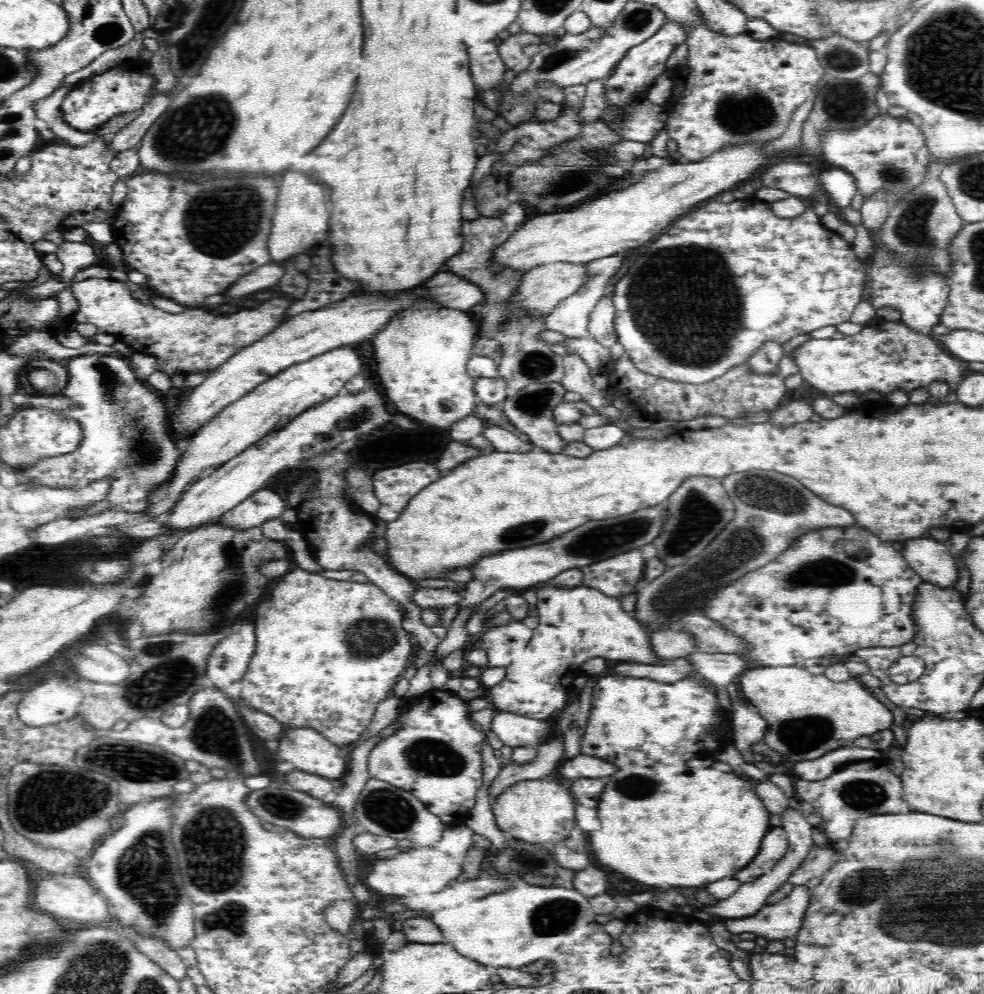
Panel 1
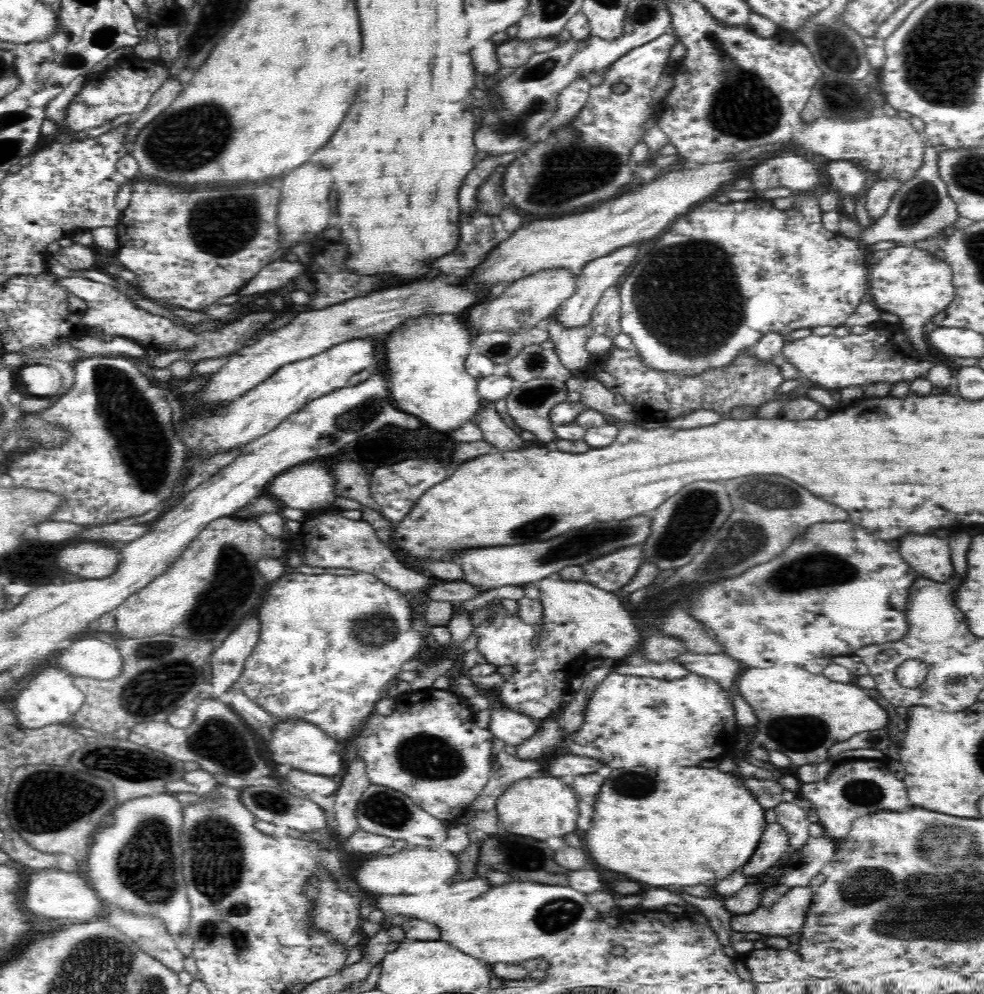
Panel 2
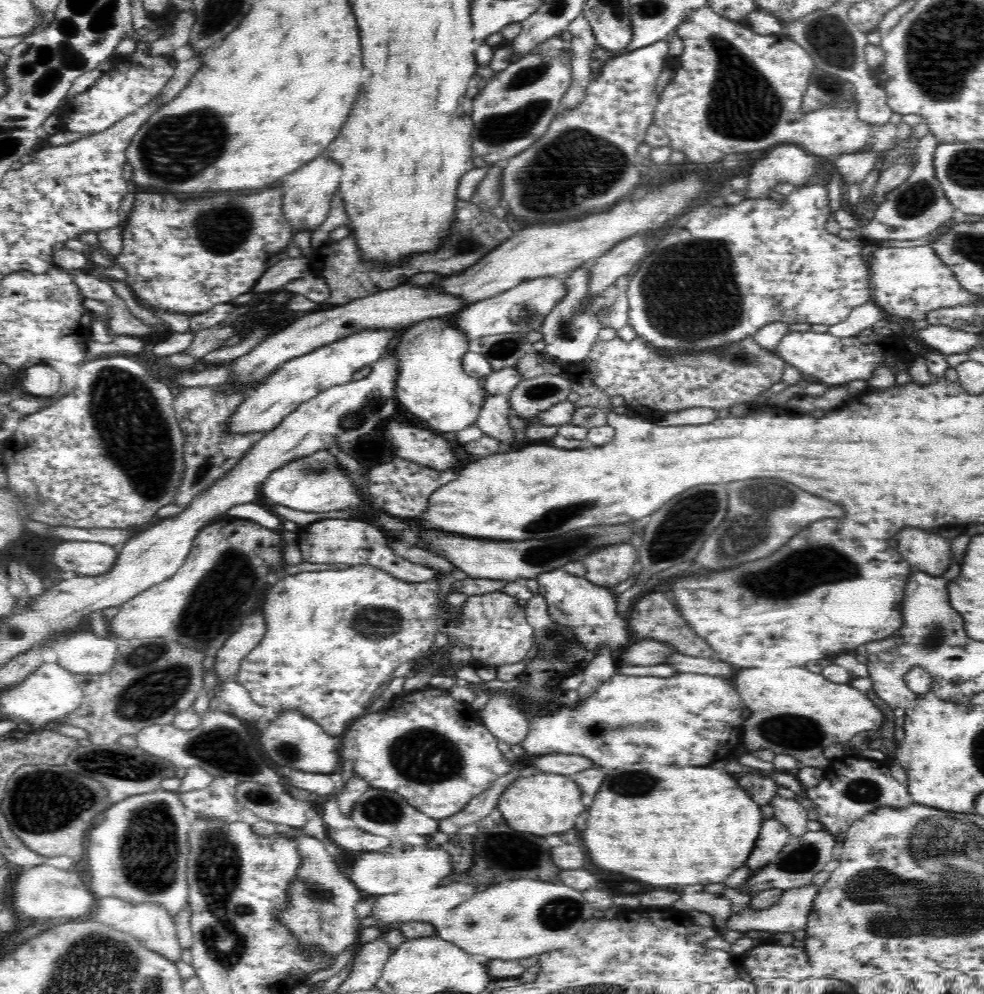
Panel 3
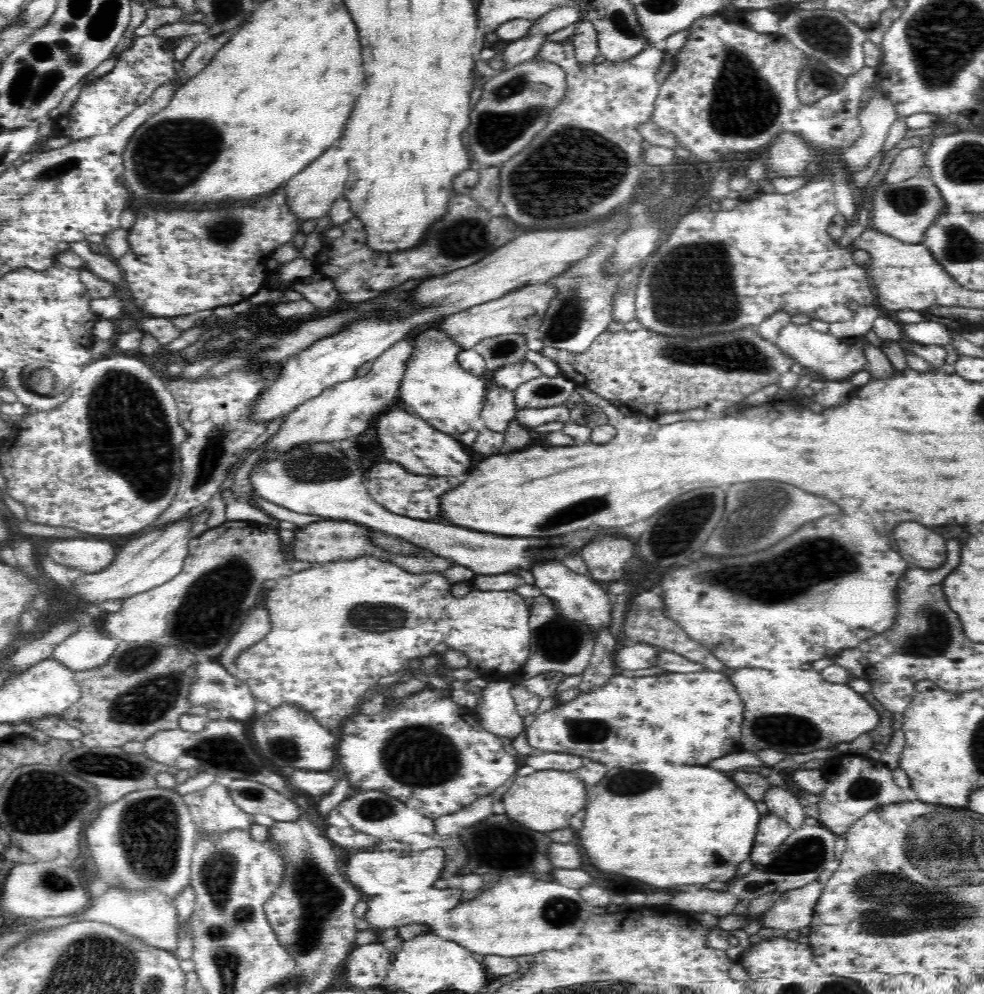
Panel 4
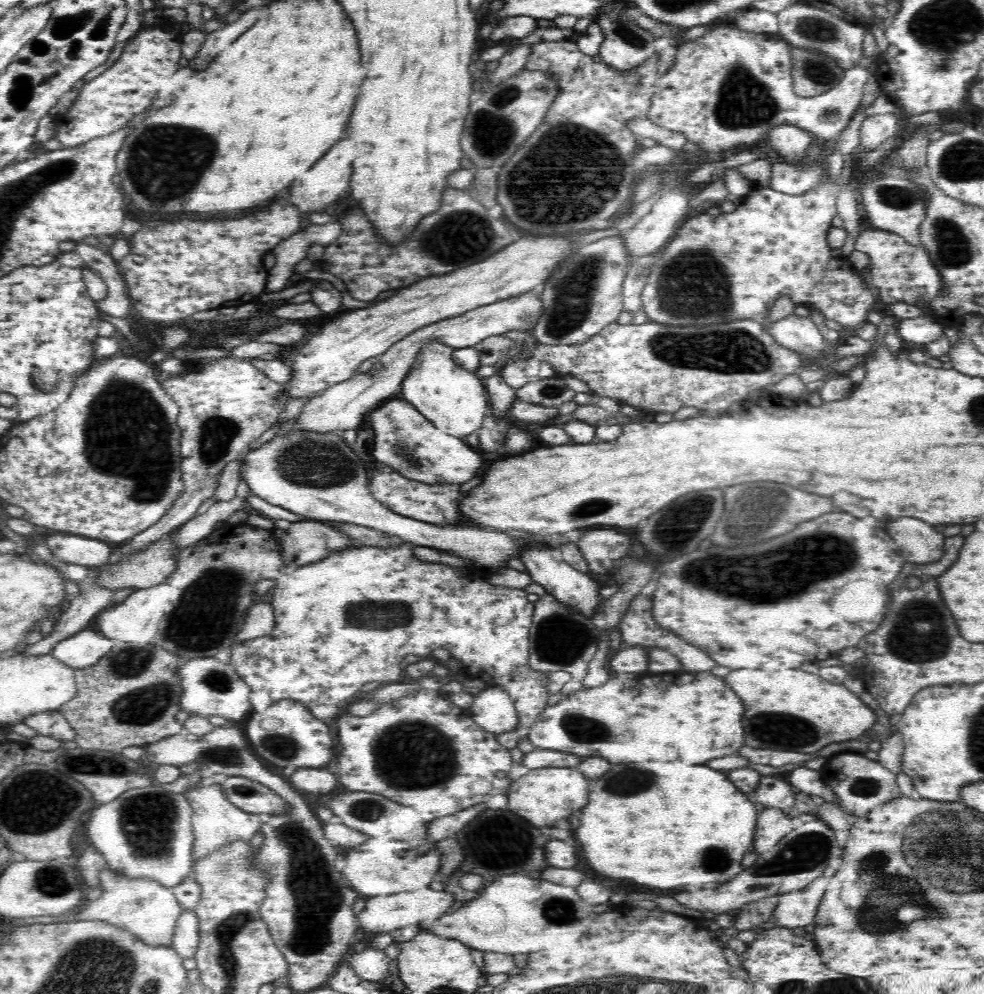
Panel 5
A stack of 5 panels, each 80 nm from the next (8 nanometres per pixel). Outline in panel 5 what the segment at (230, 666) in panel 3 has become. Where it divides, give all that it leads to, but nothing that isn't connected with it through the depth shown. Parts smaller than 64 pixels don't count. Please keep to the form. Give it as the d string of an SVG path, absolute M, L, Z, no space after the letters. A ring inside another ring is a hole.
M254 603L245 616L244 624L240 632L236 634L236 641L254 640L261 636L270 634L276 624L274 620L274 609L270 603Z

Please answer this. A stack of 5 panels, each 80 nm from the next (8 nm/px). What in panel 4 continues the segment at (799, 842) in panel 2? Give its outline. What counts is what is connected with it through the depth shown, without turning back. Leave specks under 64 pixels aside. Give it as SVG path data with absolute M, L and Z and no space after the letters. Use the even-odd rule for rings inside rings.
M770 786L762 802L766 804L770 813L776 813L794 830L801 827L804 824L804 818L807 817L798 798L790 790L784 790L782 786Z

